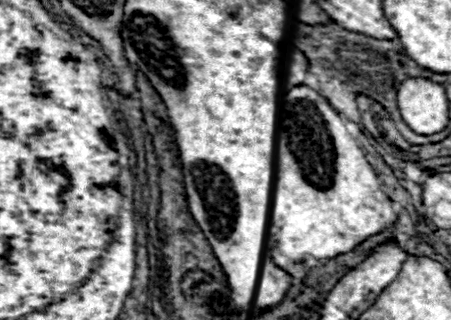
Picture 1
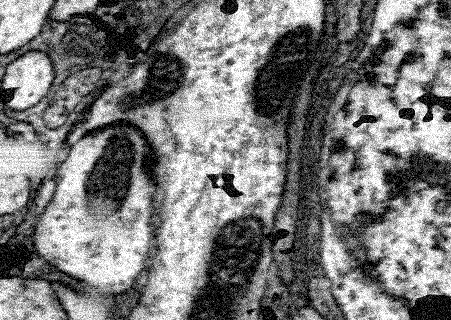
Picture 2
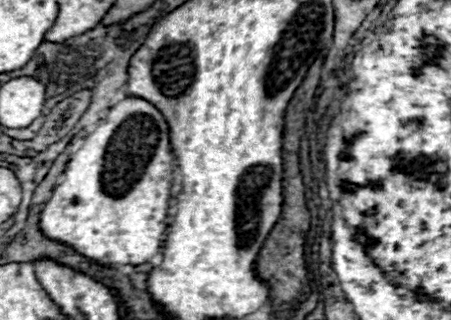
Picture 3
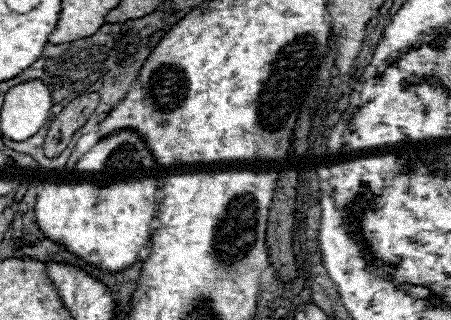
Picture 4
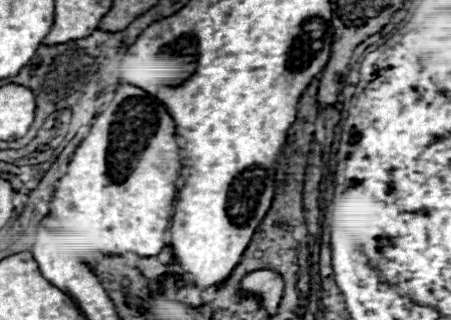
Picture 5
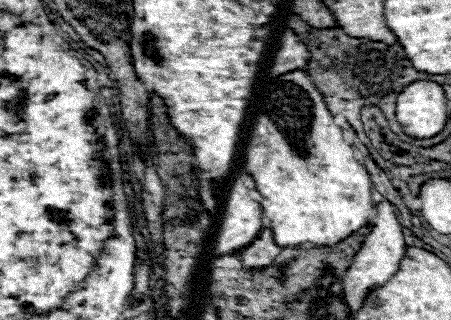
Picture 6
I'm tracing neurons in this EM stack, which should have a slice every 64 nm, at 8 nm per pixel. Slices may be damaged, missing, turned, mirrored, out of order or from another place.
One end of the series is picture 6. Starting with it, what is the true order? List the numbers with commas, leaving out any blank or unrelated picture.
6, 5, 1, 3, 4, 2

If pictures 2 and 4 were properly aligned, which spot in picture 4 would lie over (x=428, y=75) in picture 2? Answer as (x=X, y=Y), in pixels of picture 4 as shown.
(x=429, y=98)

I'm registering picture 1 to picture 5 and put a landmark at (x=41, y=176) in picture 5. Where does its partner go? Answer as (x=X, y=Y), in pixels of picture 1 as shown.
(x=396, y=175)

